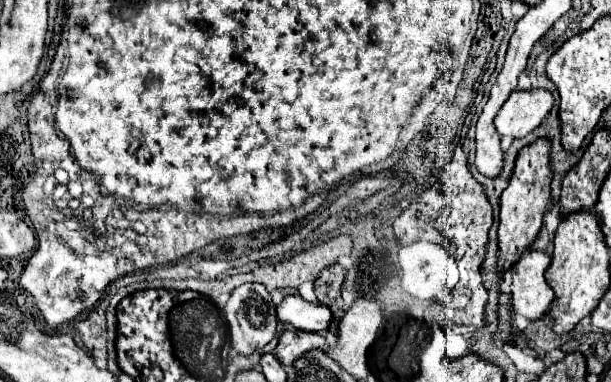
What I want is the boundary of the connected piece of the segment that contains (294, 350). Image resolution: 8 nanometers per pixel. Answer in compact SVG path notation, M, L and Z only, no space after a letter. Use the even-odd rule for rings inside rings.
M284 331L280 335L280 343L276 347L276 357L282 365L292 365L302 353L310 349L328 351L328 343L318 333L304 333L304 331Z

